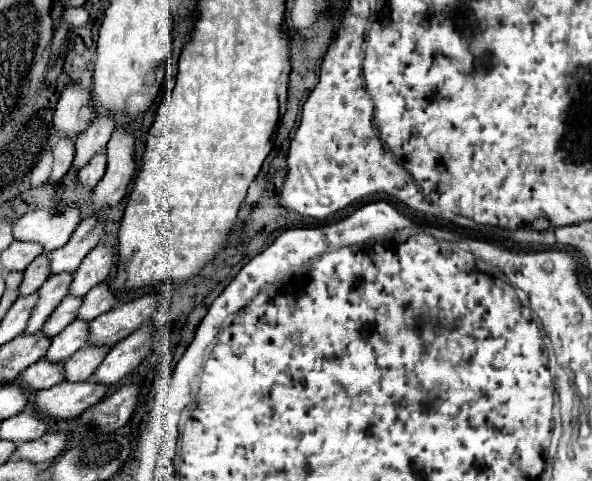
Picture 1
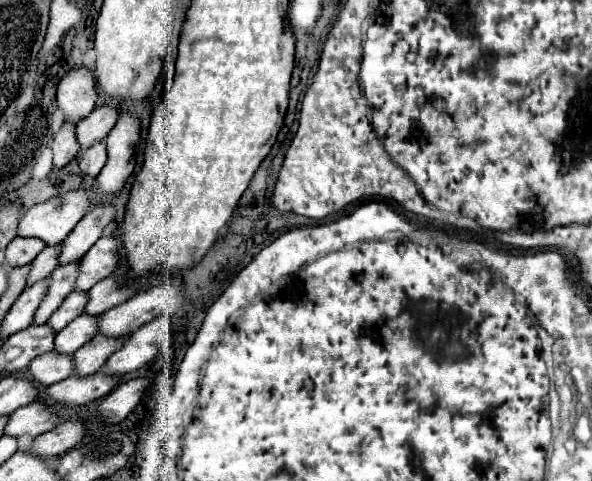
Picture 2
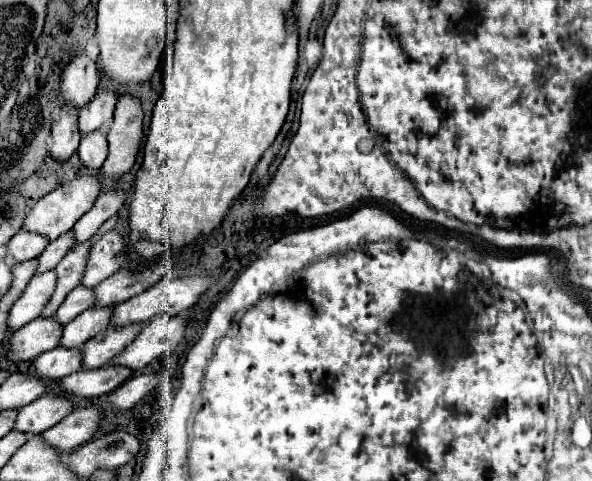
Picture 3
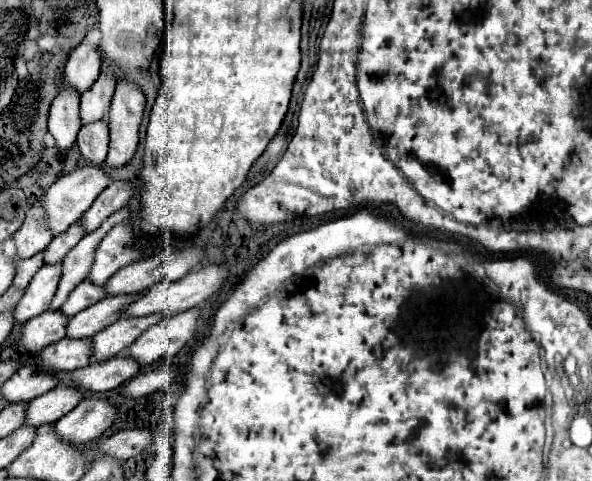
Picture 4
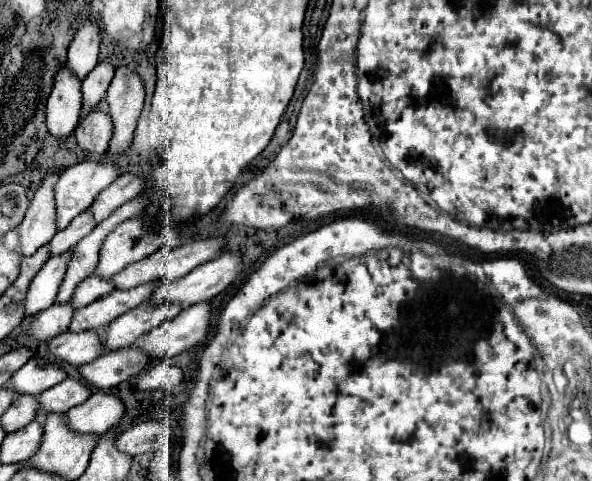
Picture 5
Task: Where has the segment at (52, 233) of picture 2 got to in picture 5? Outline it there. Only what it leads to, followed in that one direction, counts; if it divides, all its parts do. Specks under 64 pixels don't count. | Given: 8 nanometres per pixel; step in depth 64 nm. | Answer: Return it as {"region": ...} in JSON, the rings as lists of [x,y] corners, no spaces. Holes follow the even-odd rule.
{"region":[[[82,162],[66,168],[54,186],[58,230],[64,230],[78,214],[88,210],[94,198],[112,184],[116,176],[118,170],[110,162]]]}

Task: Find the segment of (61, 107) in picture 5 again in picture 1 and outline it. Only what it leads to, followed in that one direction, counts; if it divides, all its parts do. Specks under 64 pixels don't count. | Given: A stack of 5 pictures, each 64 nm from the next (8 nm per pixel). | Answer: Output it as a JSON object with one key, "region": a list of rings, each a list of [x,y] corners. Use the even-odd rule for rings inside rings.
{"region":[[[60,138],[58,146],[52,150],[54,156],[54,166],[52,166],[52,174],[50,174],[50,184],[58,184],[68,170],[72,168],[72,160],[74,160],[74,140],[68,138]]]}

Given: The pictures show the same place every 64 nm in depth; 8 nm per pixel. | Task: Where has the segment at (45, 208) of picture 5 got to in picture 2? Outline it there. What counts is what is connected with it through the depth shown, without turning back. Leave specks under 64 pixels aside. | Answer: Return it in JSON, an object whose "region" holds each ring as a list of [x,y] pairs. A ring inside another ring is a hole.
{"region":[[[16,236],[4,250],[6,254],[6,264],[10,268],[18,268],[18,266],[26,266],[30,264],[42,250],[44,250],[44,242],[40,242],[38,238],[20,238]]]}

